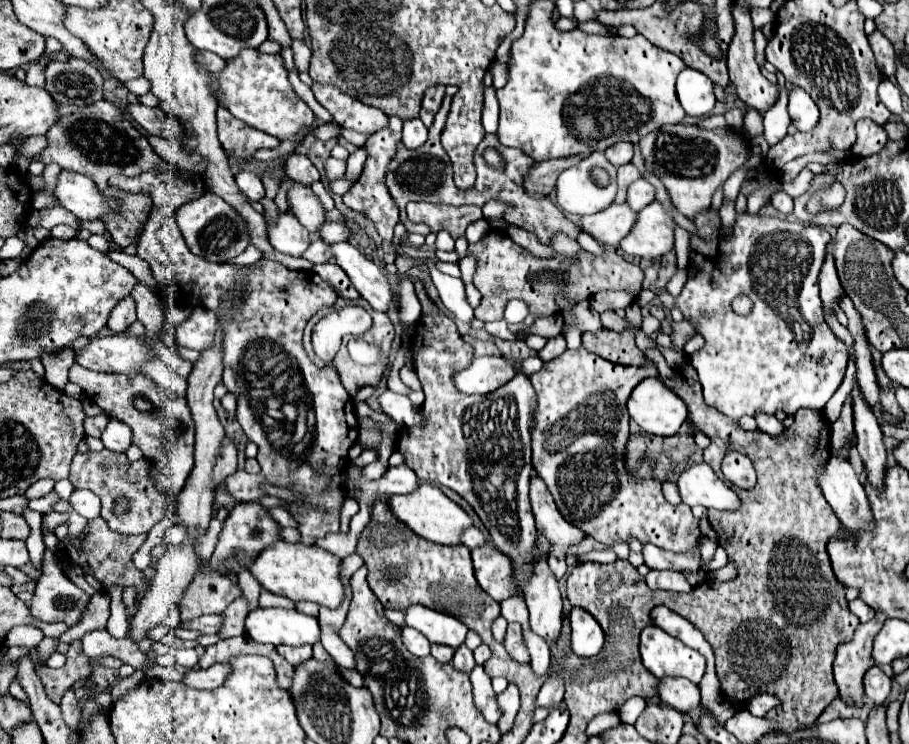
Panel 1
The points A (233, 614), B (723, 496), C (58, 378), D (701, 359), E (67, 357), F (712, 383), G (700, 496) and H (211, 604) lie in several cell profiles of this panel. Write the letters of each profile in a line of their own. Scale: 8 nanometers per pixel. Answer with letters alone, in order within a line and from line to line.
A
B G
C E
D F
H

